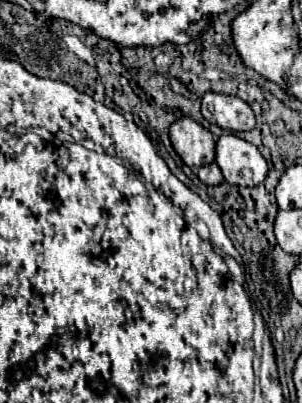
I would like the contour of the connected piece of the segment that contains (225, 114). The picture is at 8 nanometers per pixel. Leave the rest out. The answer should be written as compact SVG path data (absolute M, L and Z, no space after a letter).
M207 92L201 102L201 114L209 124L231 132L245 132L255 126L255 114L249 104L227 94Z

